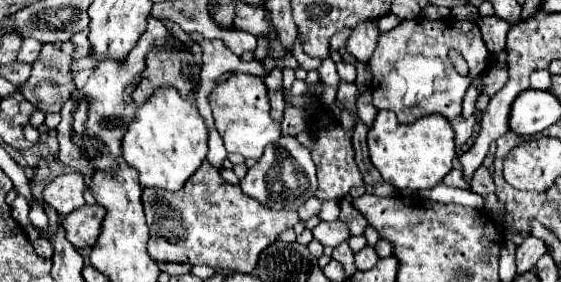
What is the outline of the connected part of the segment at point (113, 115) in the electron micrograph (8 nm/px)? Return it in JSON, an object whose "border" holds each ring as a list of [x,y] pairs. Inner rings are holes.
{"border":[[[149,17],[147,31],[143,33],[143,39],[139,39],[135,51],[131,51],[127,63],[115,63],[113,59],[107,59],[103,67],[95,69],[89,81],[81,91],[73,91],[71,97],[65,101],[61,109],[61,123],[57,125],[57,141],[59,141],[59,159],[63,165],[85,171],[85,169],[111,169],[115,167],[115,159],[121,155],[121,139],[127,129],[129,119],[135,117],[135,103],[123,103],[123,89],[129,85],[143,69],[145,69],[145,55],[151,49],[151,45],[167,45],[169,41],[175,41],[175,47],[183,47],[179,39],[175,39],[163,25],[163,21]],[[85,103],[87,105],[87,121],[83,129],[73,127],[73,113],[75,109]]]}

